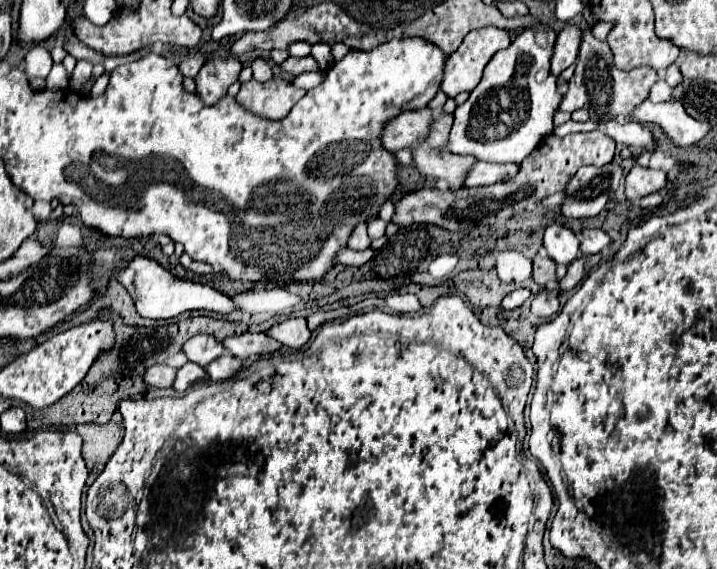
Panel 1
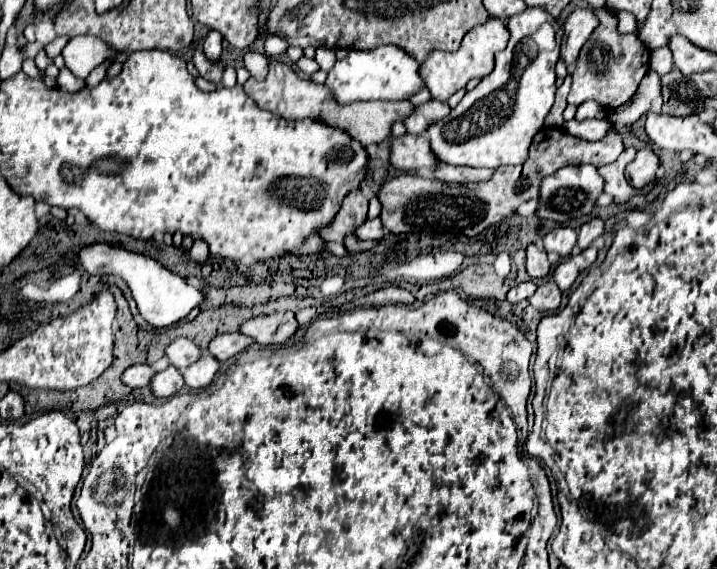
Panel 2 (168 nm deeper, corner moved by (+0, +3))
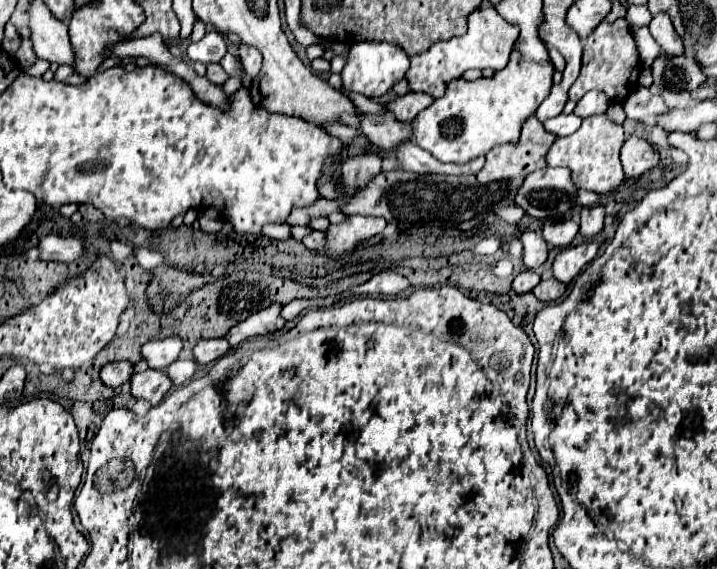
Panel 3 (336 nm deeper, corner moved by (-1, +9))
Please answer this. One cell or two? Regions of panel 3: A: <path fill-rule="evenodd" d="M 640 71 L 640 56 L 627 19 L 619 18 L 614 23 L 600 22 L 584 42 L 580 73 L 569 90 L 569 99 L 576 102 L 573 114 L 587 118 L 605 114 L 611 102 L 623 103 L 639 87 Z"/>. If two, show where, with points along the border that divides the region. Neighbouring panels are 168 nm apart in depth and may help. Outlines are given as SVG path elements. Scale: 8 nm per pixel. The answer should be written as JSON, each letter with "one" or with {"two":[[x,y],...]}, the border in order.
{"A":{"two":[[611,101],[599,89],[590,89],[577,103]]}}

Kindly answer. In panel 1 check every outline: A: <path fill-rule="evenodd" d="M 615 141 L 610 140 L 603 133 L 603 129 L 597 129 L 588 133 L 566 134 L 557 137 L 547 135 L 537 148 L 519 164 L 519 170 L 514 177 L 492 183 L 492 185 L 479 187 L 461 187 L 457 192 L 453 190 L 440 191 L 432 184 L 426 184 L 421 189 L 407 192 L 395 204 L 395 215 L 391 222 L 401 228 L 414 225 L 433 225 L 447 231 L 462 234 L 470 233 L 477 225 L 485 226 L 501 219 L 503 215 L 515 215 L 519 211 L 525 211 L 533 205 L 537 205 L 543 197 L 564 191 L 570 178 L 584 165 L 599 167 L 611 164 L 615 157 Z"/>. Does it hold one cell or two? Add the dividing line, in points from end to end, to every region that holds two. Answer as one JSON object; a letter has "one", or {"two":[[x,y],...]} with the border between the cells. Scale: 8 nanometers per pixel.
{"A":"one"}

